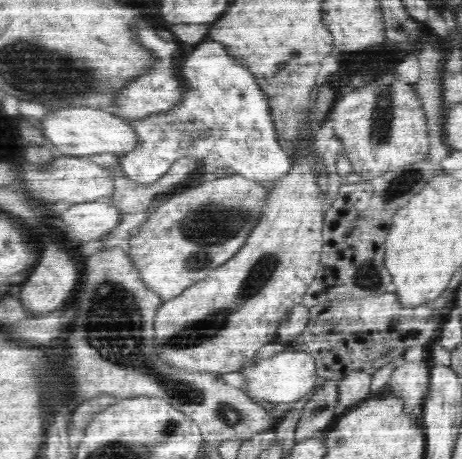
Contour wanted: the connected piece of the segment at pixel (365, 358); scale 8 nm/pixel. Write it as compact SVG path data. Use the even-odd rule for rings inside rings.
M395 291L392 293L379 295L378 297L368 296L364 299L333 299L329 302L324 302L323 304L311 307L309 310L310 317L308 317L308 325L306 325L306 328L304 328L304 331L302 331L301 335L298 335L298 337L294 337L294 339L290 339L290 341L288 341L288 346L286 346L286 348L294 348L308 353L315 360L315 364L317 365L317 374L319 375L320 380L324 381L334 380L338 382L343 377L346 377L346 374L350 373L350 371L363 371L364 373L368 373L372 376L375 371L380 369L380 367L384 367L384 365L388 365L390 362L395 362L399 356L402 356L402 353L409 352L408 347L417 345L418 349L418 343L420 343L420 333L412 333L412 331L418 331L418 329L422 329L422 331L426 331L424 335L428 335L428 337L430 337L430 335L434 333L434 323L436 323L436 329L438 329L438 325L440 325L440 315L436 315L436 313L434 313L434 309L432 309L430 303L412 307L402 306L402 304L400 304L400 298L398 298L398 294L396 294Z

